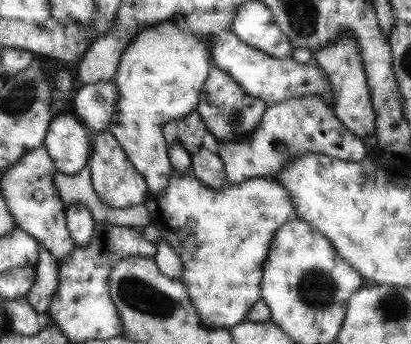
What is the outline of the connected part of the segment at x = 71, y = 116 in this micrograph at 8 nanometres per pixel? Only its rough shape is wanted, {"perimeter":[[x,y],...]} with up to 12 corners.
{"perimeter":[[73,111],[53,117],[44,147],[57,172],[79,173],[89,137]]}

